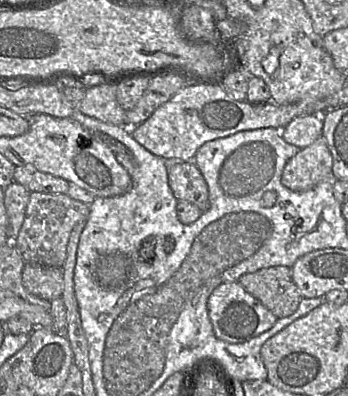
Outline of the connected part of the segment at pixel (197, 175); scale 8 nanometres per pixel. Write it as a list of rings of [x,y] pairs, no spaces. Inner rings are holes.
[[[193,161],[168,162],[168,183],[178,201],[188,201],[202,212],[209,208],[207,183]]]

